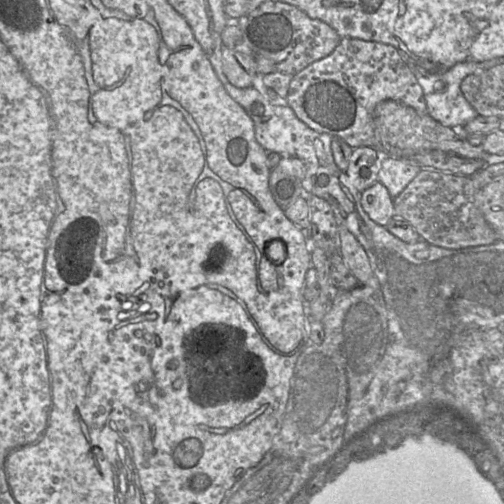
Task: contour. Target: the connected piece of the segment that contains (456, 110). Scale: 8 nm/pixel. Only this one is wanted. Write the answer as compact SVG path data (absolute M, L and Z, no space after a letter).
M495 57L488 60L463 60L449 67L442 73L442 77L446 80L445 89L443 91L433 91L424 95L428 114L442 125L450 128L457 128L458 131L462 132L461 128L478 116L476 110L470 105L461 92L462 80L469 74L486 70L496 66L497 63L498 57Z

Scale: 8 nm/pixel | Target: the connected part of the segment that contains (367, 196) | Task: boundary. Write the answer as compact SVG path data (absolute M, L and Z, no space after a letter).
M379 181L361 192L361 204L369 217L379 225L386 226L395 217L394 198Z

